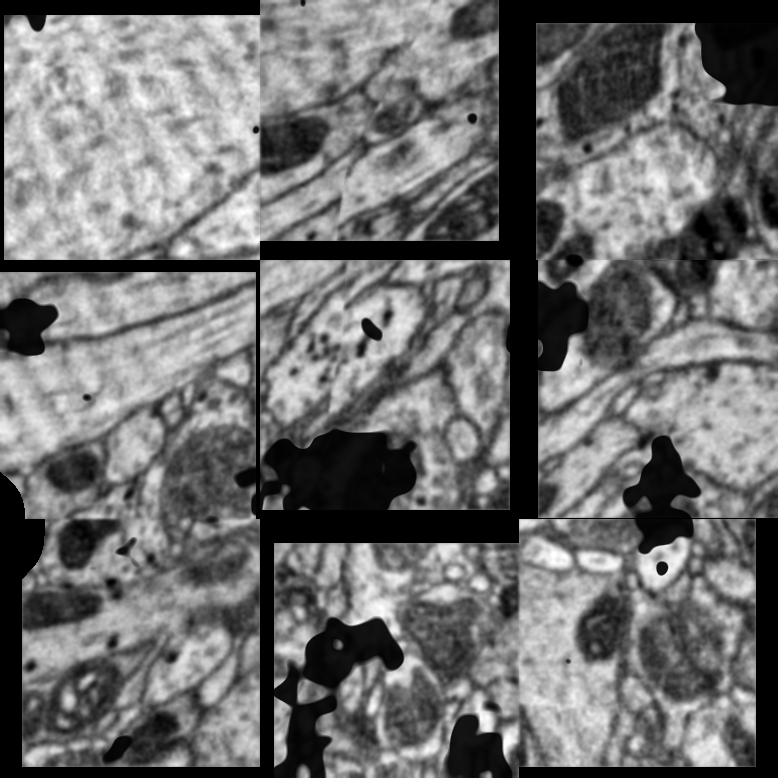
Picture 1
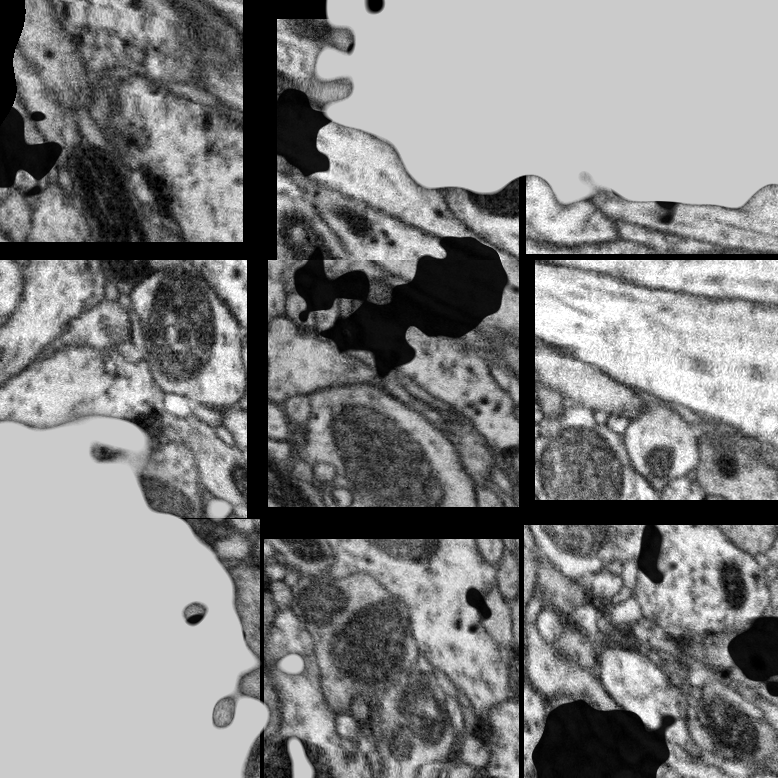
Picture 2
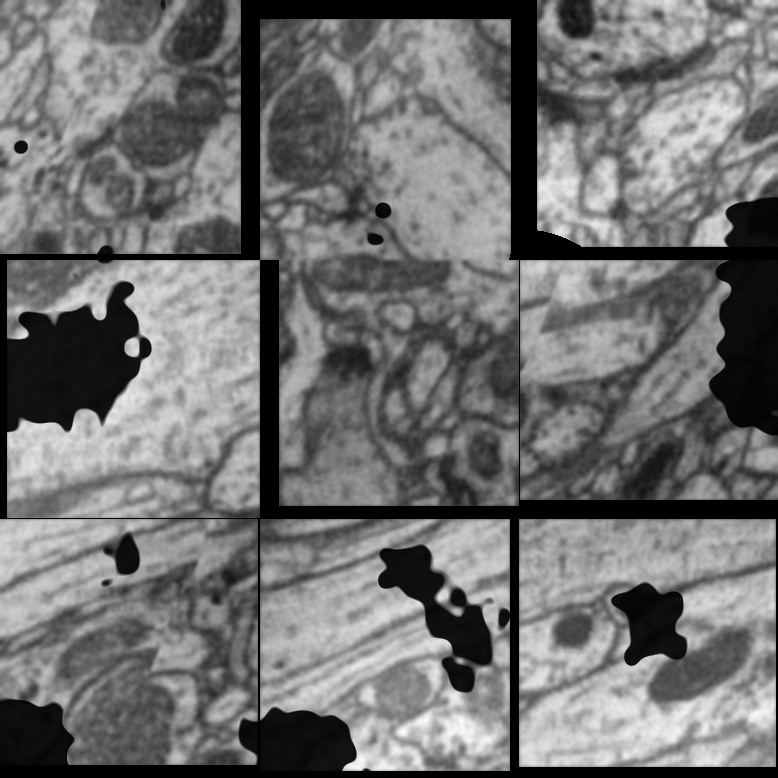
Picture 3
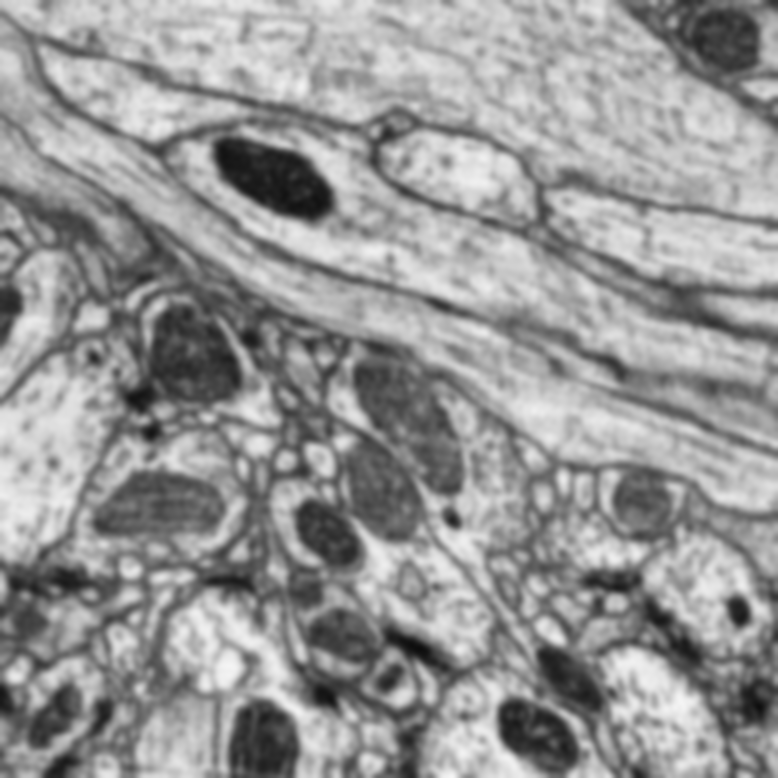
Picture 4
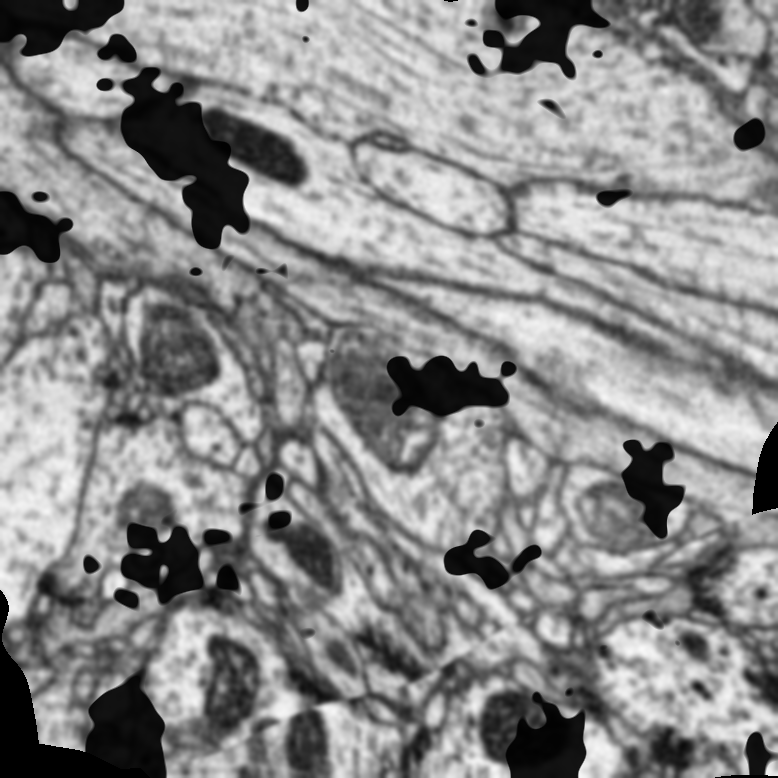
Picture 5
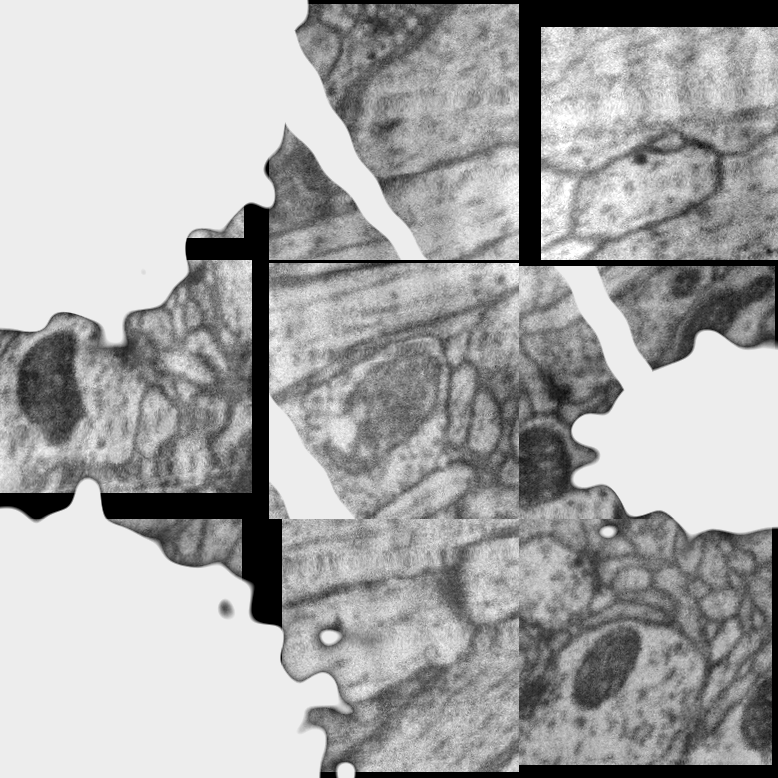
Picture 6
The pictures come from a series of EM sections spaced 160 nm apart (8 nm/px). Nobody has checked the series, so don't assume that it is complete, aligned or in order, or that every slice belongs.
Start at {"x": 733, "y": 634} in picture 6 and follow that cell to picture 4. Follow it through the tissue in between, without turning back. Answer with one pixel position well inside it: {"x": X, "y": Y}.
{"x": 547, "y": 627}

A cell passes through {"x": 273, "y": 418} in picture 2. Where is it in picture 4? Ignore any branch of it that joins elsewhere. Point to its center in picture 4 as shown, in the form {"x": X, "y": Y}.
{"x": 321, "y": 458}

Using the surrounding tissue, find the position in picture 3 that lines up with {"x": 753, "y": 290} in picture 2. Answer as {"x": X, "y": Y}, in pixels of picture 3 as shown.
{"x": 289, "y": 568}

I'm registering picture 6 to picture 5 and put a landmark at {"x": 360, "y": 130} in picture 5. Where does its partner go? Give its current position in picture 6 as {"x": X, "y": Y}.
{"x": 701, "y": 136}

